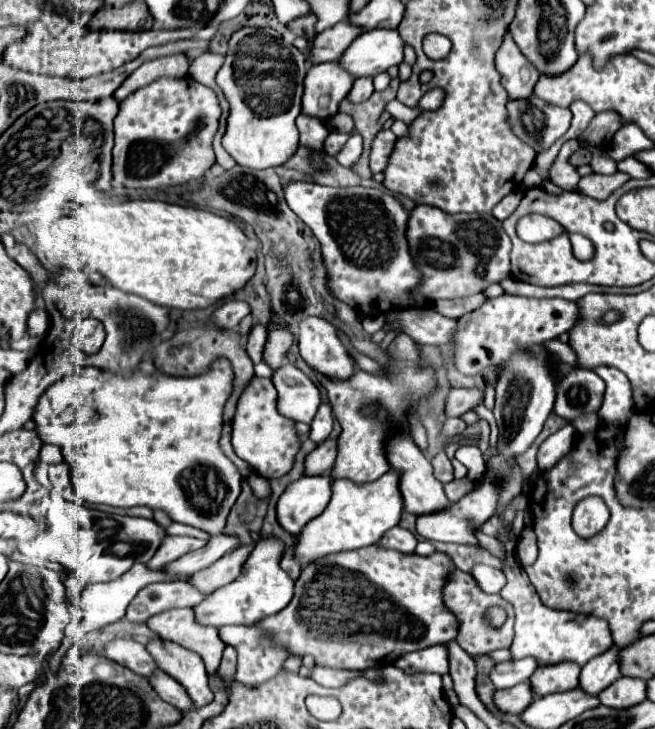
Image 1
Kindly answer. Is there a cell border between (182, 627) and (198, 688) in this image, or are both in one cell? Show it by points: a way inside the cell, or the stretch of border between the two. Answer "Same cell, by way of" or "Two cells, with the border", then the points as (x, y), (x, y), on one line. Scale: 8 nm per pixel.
Two cells, with the border (157, 637), (177, 642), (184, 646), (184, 648), (197, 652), (204, 661), (209, 679)

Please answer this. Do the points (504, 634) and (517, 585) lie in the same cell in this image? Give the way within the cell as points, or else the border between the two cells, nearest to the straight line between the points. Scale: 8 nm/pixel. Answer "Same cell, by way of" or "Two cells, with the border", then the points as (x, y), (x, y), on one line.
Two cells, with the border (499, 594), (514, 607), (515, 612), (515, 624), (513, 627), (515, 636), (508, 649)

